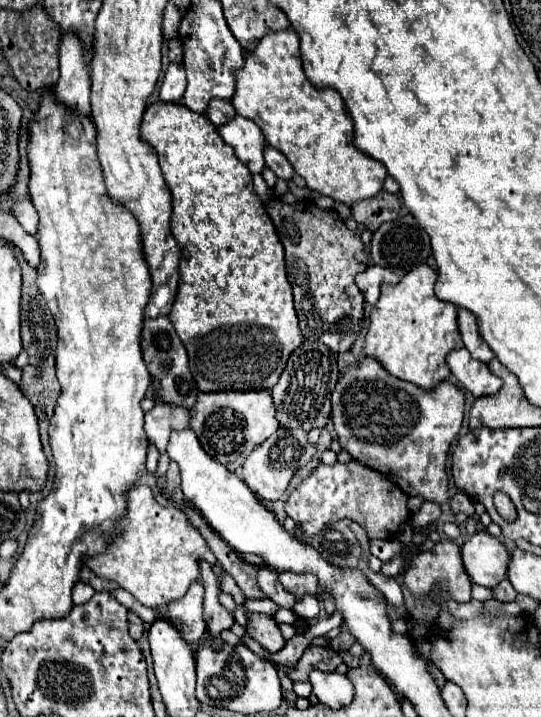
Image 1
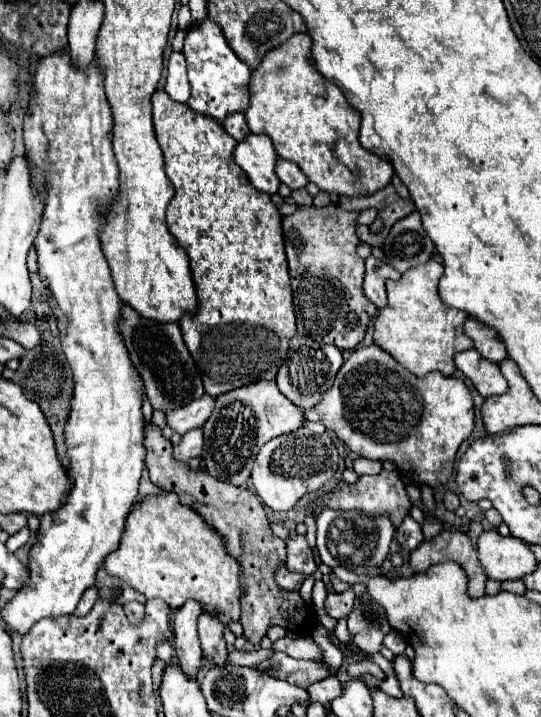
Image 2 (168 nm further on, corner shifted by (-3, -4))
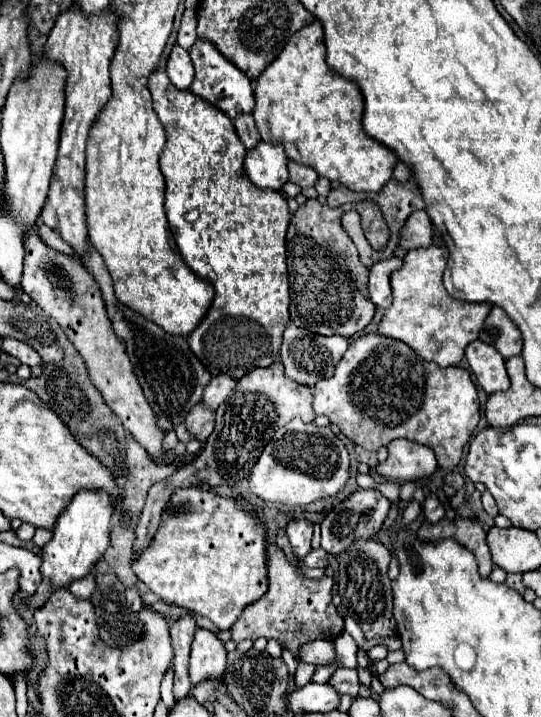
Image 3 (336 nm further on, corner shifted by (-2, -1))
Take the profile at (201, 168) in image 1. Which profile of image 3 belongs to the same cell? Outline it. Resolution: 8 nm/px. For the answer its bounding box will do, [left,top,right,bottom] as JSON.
[149,71,291,379]

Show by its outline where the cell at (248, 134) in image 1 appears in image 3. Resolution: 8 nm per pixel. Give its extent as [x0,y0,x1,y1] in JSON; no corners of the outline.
[245,141,289,191]

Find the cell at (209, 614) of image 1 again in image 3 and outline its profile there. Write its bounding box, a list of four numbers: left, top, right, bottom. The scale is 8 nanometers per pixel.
[189,629,227,685]

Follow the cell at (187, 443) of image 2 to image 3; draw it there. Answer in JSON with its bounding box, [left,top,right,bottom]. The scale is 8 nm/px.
[185,403,215,443]

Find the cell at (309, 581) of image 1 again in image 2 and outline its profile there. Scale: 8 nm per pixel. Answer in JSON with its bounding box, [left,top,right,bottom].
[286,536,316,578]

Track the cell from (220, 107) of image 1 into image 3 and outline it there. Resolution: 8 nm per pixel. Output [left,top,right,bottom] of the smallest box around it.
[233,115,261,149]

